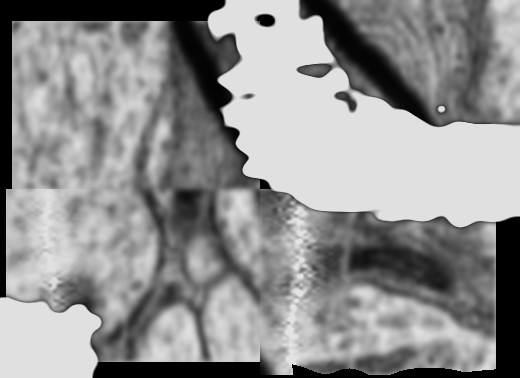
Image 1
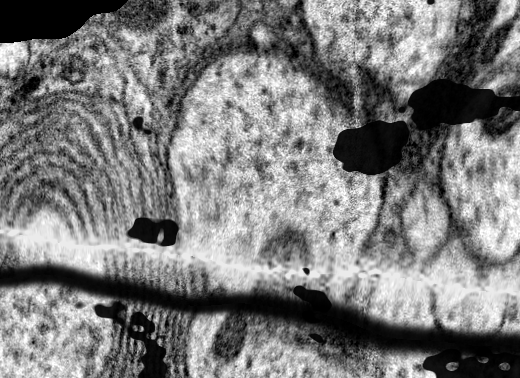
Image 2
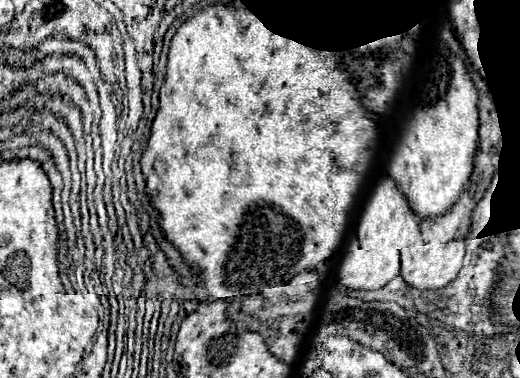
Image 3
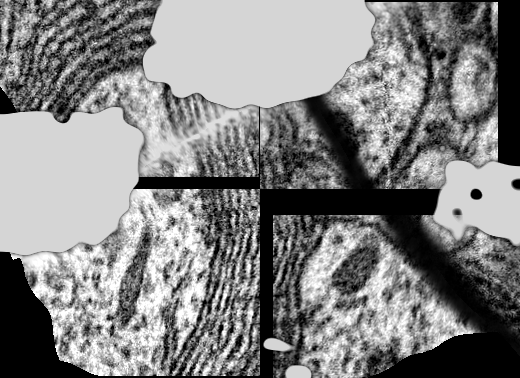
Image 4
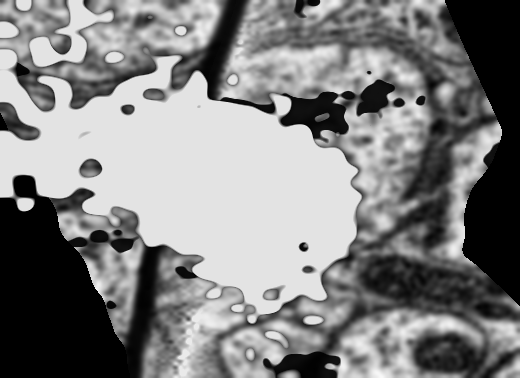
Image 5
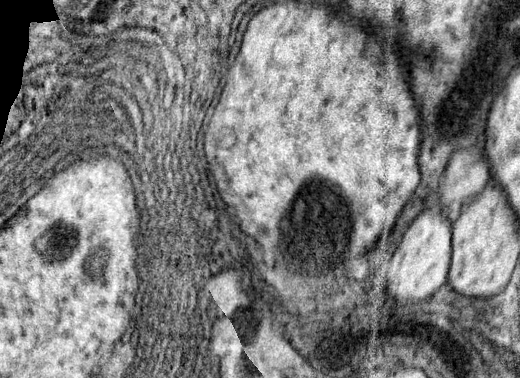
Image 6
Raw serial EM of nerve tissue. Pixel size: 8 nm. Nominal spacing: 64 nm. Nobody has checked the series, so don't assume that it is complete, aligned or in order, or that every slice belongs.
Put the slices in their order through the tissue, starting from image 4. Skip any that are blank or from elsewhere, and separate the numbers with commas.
4, 1, 3, 6, 5, 2

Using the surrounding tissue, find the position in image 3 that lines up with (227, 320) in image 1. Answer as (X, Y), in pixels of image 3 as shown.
(384, 235)

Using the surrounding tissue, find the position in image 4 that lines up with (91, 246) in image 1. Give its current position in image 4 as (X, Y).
(338, 92)

